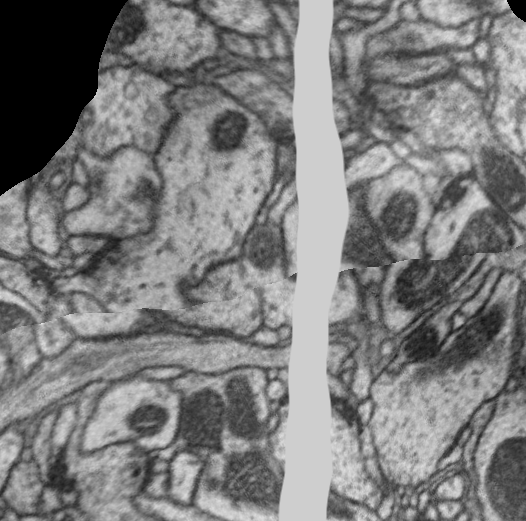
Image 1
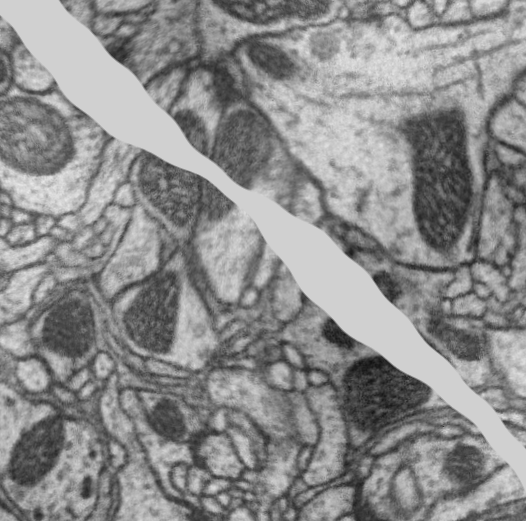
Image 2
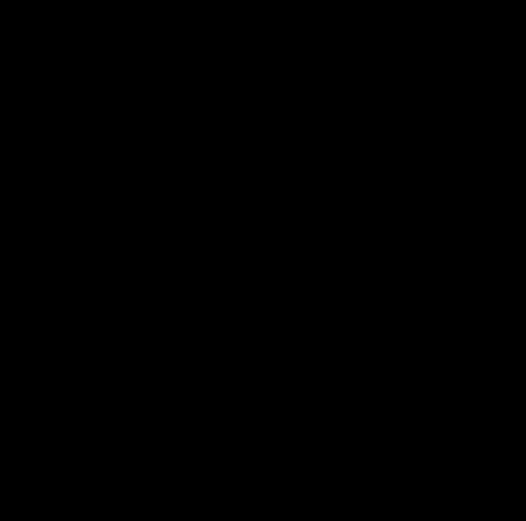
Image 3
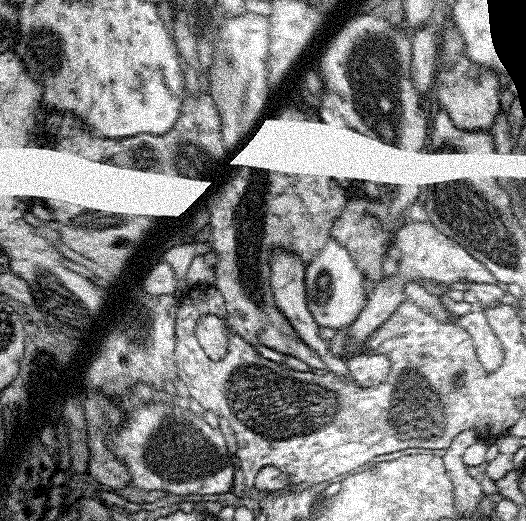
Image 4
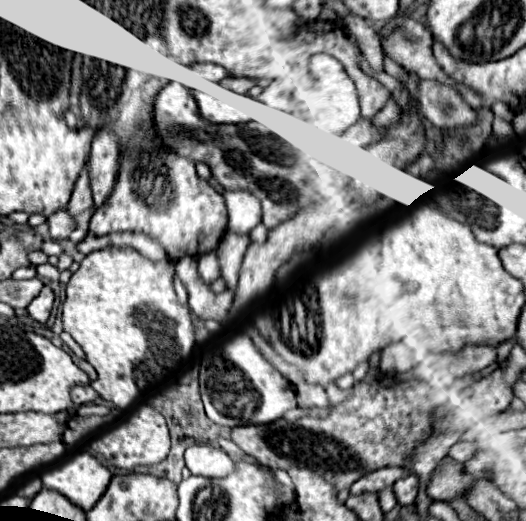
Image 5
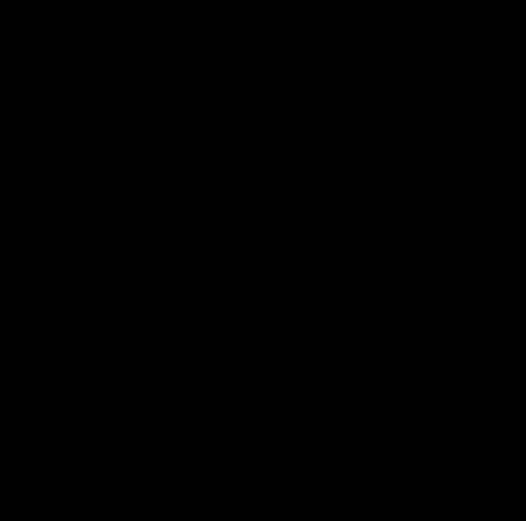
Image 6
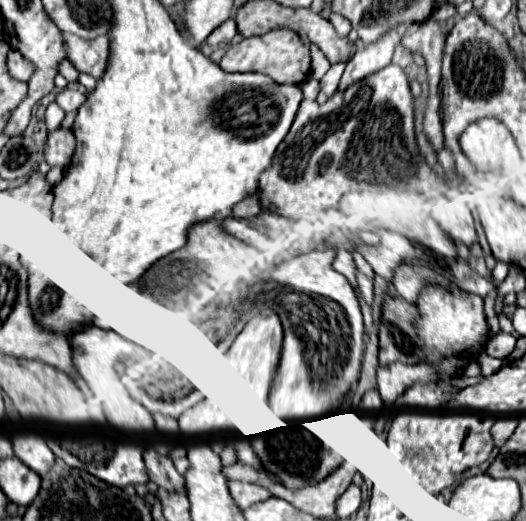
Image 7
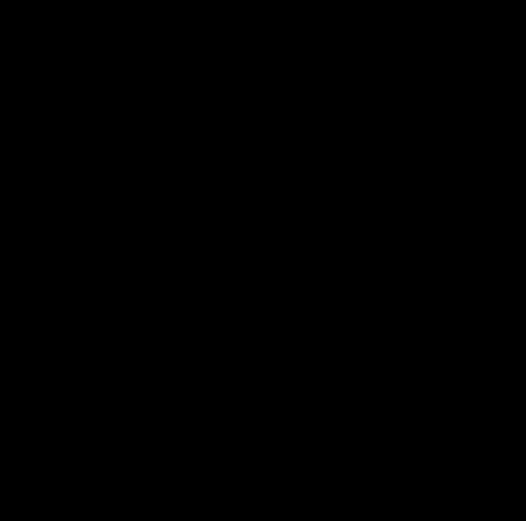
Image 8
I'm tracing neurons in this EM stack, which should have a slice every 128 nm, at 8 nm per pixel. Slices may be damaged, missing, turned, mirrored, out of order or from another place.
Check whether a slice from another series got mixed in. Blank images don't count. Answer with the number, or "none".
none

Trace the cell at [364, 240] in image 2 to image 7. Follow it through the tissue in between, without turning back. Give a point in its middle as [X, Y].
[248, 207]

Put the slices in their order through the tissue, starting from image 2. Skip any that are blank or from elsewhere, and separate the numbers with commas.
2, 7, 1, 5, 4

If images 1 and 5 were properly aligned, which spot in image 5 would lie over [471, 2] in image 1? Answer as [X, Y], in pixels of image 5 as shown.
[432, 495]

